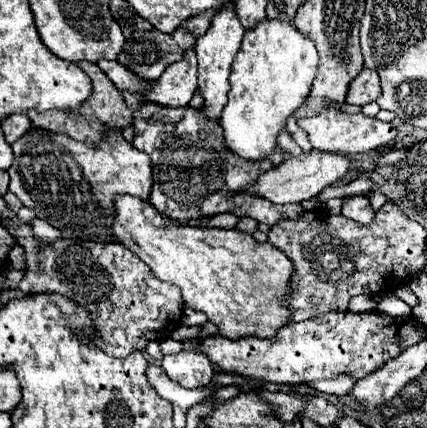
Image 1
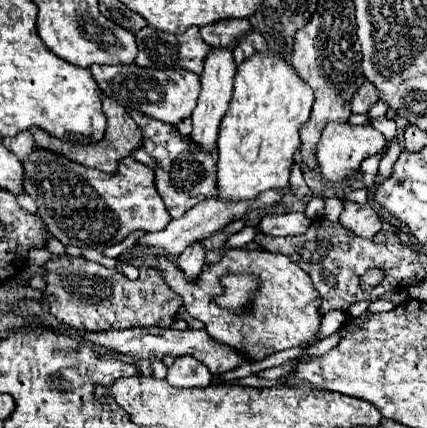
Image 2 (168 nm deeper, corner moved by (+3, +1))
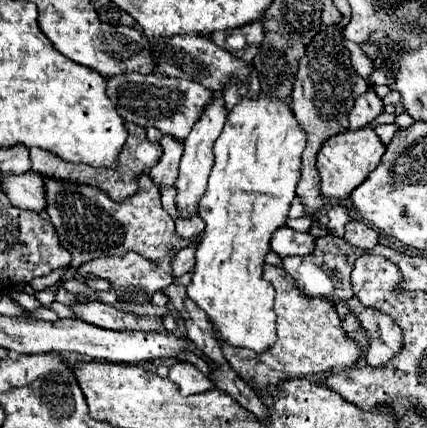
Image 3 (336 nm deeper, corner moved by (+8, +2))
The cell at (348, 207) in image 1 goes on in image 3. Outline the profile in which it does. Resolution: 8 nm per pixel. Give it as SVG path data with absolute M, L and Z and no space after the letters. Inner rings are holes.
M350 220L346 224L344 240L350 246L356 246L356 248L362 248L362 250L372 250L376 246L376 242L378 242L378 232L374 228L368 228L364 222Z

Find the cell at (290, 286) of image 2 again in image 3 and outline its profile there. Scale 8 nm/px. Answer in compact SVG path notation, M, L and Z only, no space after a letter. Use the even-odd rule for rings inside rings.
M266 266L266 280L272 282L272 286L276 288L274 310L278 314L276 320L278 342L274 344L272 352L264 352L264 356L256 356L256 352L228 348L220 338L218 342L224 350L226 360L238 372L238 376L256 390L256 394L266 406L272 406L276 400L268 394L270 388L278 388L282 382L294 378L352 368L362 356L362 348L356 340L348 338L348 334L342 330L342 318L338 316L336 306L332 302L328 302L326 298L312 298L300 292L292 276L282 268Z

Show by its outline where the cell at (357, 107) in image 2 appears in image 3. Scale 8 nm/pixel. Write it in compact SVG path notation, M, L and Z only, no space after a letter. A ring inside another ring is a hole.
M368 88L368 92L364 96L358 96L354 102L354 108L348 114L348 122L350 122L350 130L360 130L370 126L370 122L380 116L384 112L384 104L380 100L380 96Z

